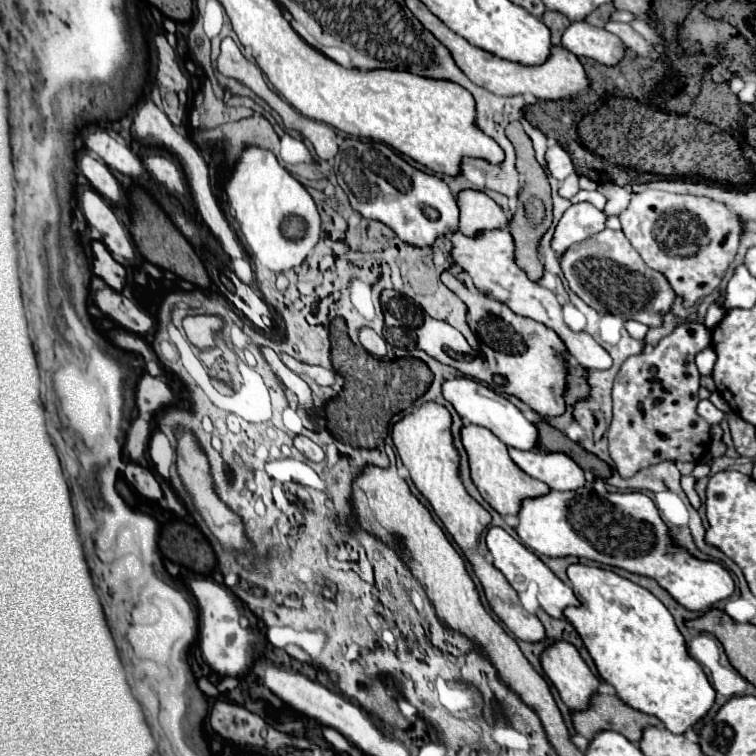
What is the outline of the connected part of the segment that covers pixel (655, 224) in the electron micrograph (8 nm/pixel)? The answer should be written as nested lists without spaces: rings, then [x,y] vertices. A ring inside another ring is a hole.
[[[666,191],[632,193],[628,207],[620,213],[622,231],[640,253],[644,263],[660,271],[684,307],[712,293],[738,251],[740,221],[724,205],[710,197],[678,195]]]

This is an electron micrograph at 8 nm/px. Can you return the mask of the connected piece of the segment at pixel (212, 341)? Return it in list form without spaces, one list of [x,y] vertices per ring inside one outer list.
[[[188,315],[184,317],[184,331],[188,341],[200,351],[216,345],[216,333],[224,329],[226,321],[220,315]]]

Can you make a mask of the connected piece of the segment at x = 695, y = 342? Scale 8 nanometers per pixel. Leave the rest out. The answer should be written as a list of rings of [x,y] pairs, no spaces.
[[[684,323],[664,337],[656,347],[645,344],[642,353],[628,357],[622,363],[614,379],[614,419],[608,431],[610,457],[622,479],[630,479],[640,469],[662,461],[698,461],[698,457],[704,457],[704,453],[710,449],[710,425],[696,413],[696,405],[700,401],[700,373],[694,363],[696,353],[706,347],[710,347],[710,329],[700,323]]]

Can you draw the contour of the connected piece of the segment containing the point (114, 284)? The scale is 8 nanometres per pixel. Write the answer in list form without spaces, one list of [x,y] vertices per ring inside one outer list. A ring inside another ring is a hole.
[[[92,241],[92,271],[94,275],[98,275],[100,279],[104,279],[104,283],[116,291],[122,291],[124,285],[124,277],[126,271],[120,263],[114,261],[114,257],[110,255],[110,251],[106,249],[106,245],[102,241]]]

